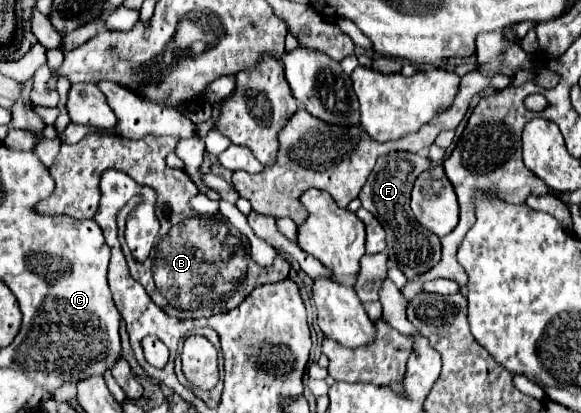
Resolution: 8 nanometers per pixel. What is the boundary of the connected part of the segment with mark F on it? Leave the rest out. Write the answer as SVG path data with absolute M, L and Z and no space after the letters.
M388 152L378 158L372 174L360 190L362 206L372 212L386 230L386 254L406 274L408 280L422 276L440 262L440 240L416 222L410 210L410 192L420 172L430 168L430 158L412 152Z

